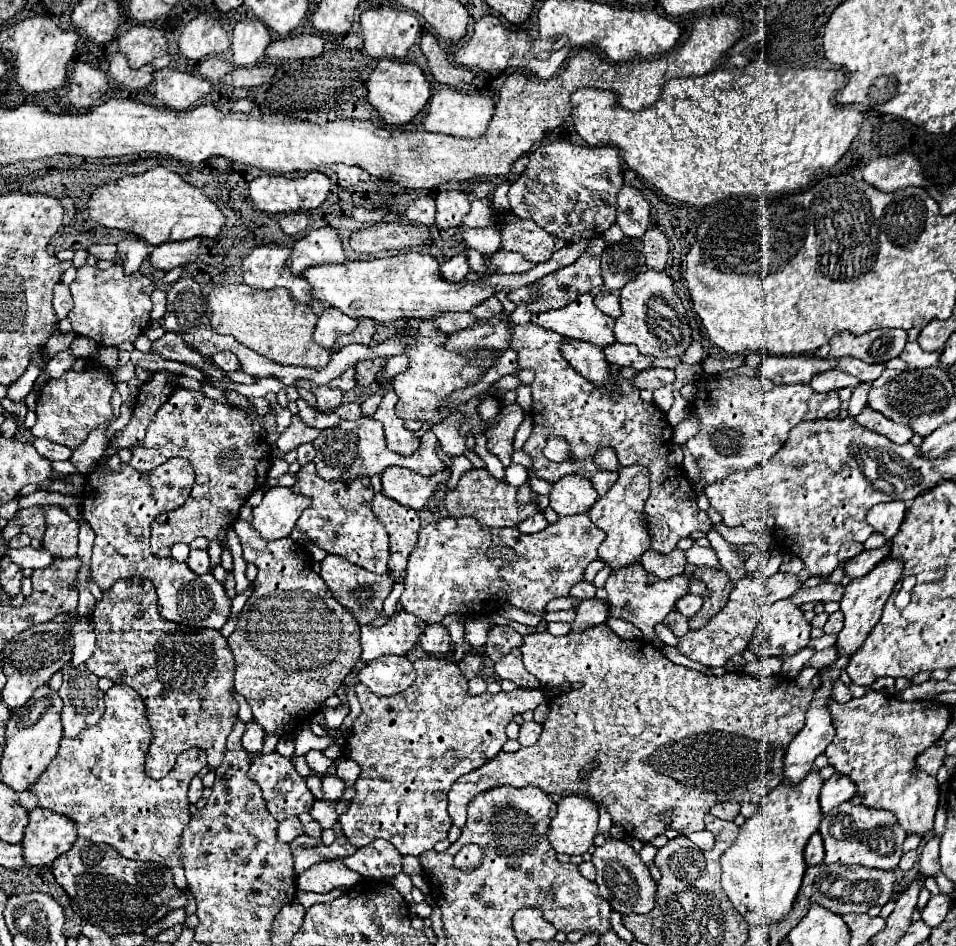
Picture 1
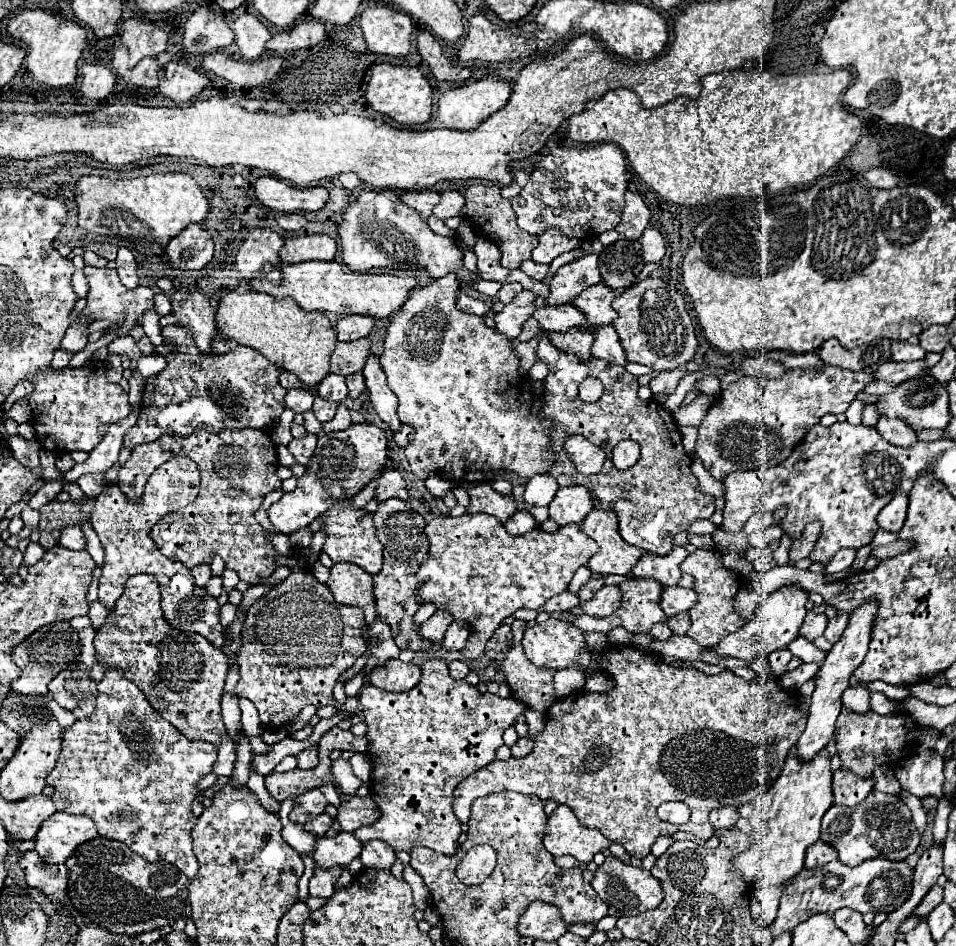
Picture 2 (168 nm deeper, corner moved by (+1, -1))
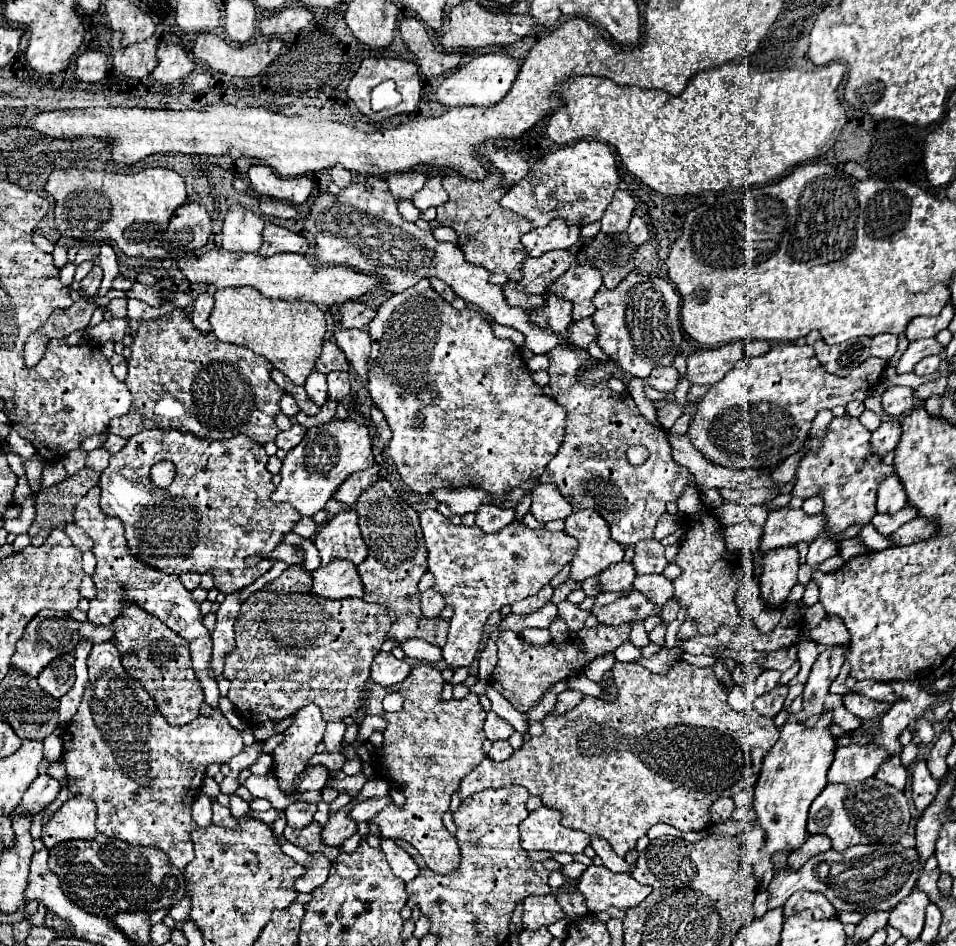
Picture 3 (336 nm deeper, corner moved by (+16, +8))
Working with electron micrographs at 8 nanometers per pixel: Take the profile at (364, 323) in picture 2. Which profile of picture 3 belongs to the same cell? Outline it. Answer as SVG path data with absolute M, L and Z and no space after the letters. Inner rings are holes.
M348 300L340 306L340 314L342 314L340 322L344 328L364 328L376 316L376 310L372 310L362 302Z

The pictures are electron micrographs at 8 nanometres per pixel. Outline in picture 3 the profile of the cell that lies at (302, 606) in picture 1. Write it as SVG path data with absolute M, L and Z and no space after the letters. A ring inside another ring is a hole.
M298 564L288 566L274 582L254 592L240 608L240 616L234 624L236 648L228 652L222 672L230 680L228 698L250 726L258 726L266 720L274 724L282 722L310 702L320 706L326 722L342 722L364 706L374 652L380 652L394 620L394 610L382 608L380 604L368 604L358 598L336 602L316 596L310 572Z

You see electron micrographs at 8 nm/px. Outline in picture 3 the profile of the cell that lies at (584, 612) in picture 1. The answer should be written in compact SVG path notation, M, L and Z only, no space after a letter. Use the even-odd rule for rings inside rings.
M618 562L618 564L612 564L610 568L606 568L604 574L600 574L598 578L600 578L600 586L606 592L622 592L632 586L634 576L636 576L636 572L634 572L632 562Z

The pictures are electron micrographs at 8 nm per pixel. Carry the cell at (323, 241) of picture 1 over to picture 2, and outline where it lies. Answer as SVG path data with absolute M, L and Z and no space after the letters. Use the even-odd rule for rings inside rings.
M307 235L307 237L287 237L281 249L281 263L293 265L301 261L331 261L337 253L337 243L331 235Z

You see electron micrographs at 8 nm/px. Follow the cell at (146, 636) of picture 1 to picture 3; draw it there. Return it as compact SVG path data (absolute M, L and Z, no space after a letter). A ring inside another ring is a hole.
M136 604L128 606L124 610L124 616L116 618L112 624L116 628L116 636L112 638L112 642L120 650L122 666L130 676L142 682L144 690L152 698L156 698L158 710L168 720L168 724L184 726L192 722L204 702L204 692L200 688L200 682L196 680L196 674L192 672L188 642L172 632L166 624L156 620L152 614L136 608Z

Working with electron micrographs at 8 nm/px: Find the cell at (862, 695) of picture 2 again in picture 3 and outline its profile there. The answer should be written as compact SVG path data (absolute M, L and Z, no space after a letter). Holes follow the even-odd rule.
M846 694L844 696L844 704L846 708L862 718L862 720L872 720L872 718L880 718L884 712L888 712L892 708L892 704L886 704L886 702L876 702L876 700L870 700L862 694Z

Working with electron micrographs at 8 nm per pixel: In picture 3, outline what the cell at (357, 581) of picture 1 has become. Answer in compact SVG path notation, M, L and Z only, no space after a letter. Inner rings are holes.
M334 560L328 566L320 566L312 572L314 592L328 600L342 598L362 598L364 586L358 576L358 570L352 562Z

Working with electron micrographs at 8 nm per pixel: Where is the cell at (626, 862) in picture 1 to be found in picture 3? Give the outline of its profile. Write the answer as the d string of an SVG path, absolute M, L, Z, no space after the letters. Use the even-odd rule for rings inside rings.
M588 866L578 882L578 890L586 896L590 912L602 912L610 906L628 910L638 906L652 888L638 884L628 872L614 874L606 866Z

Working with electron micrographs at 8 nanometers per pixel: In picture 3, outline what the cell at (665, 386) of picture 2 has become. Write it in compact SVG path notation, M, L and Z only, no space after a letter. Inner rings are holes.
M666 366L666 368L654 368L652 376L646 380L648 386L660 390L660 392L674 392L676 386L680 382L680 374L674 366Z

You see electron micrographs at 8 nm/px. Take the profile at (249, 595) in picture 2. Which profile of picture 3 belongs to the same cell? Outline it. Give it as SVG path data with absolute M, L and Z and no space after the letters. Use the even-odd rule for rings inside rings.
M281 543L268 555L268 558L273 561L284 561L288 565L298 564L304 561L304 550Z

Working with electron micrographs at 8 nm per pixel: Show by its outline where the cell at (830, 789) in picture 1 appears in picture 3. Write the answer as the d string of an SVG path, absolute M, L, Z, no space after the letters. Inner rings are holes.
M874 740L868 744L852 744L836 750L834 762L828 772L832 784L850 784L872 778L880 764L890 758L890 752L878 746Z

